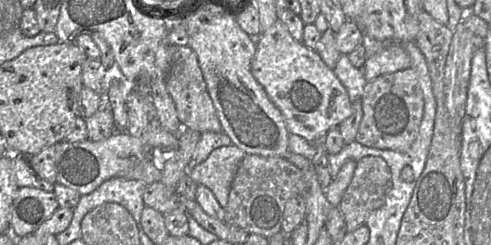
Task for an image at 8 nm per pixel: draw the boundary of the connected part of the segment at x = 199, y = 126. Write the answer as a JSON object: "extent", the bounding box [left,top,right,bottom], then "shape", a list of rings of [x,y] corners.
{"extent":[166,46,222,133],"shape":[[[169,46],[170,67],[166,77],[166,88],[173,99],[178,119],[183,128],[199,133],[222,132],[212,99],[207,91],[206,82],[200,69],[196,53],[188,46]]]}

